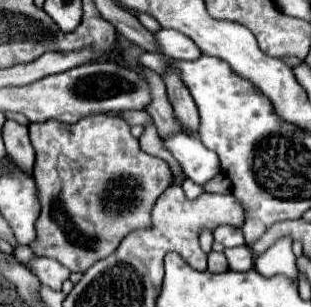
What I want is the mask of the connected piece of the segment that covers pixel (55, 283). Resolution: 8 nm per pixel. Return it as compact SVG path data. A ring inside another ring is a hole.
M33 258L25 264L43 286L49 286L51 290L61 290L61 284L69 278L69 270L65 266L61 266L57 260L53 258Z

